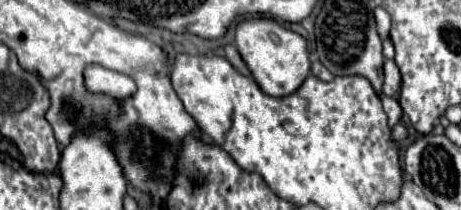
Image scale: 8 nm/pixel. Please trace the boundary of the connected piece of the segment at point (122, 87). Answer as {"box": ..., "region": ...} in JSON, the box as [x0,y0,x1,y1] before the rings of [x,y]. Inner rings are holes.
{"box":[85,64,137,108],"region":[[[89,64],[85,68],[85,88],[93,94],[105,94],[111,96],[117,106],[121,108],[127,98],[131,98],[137,90],[135,80],[129,74],[123,72],[113,72],[97,64]]]}

